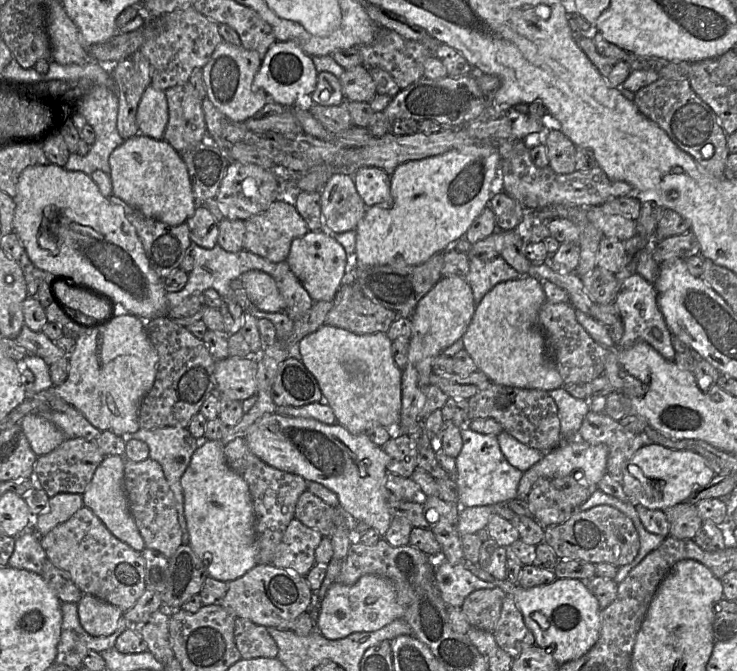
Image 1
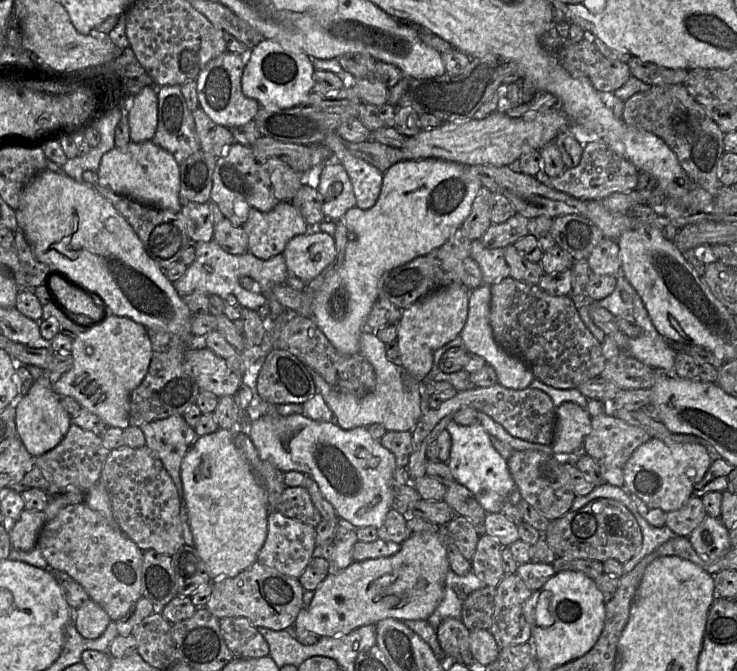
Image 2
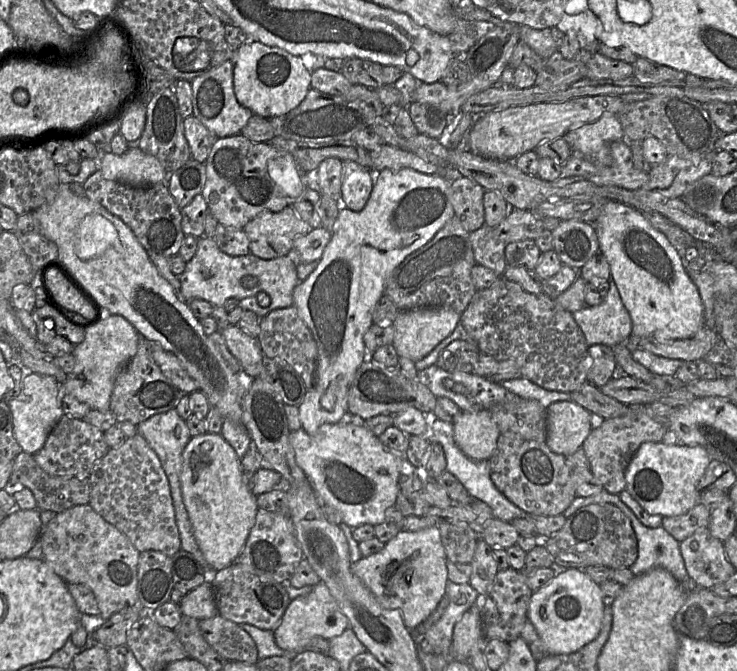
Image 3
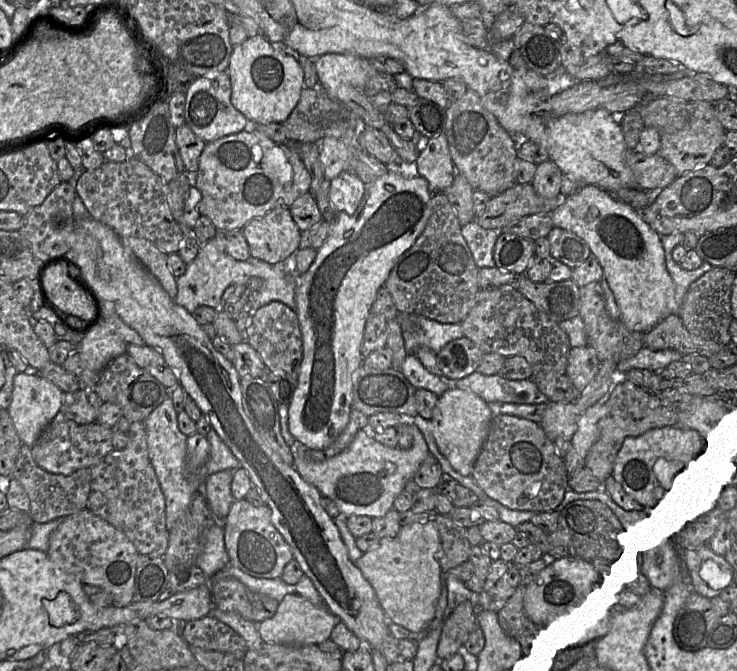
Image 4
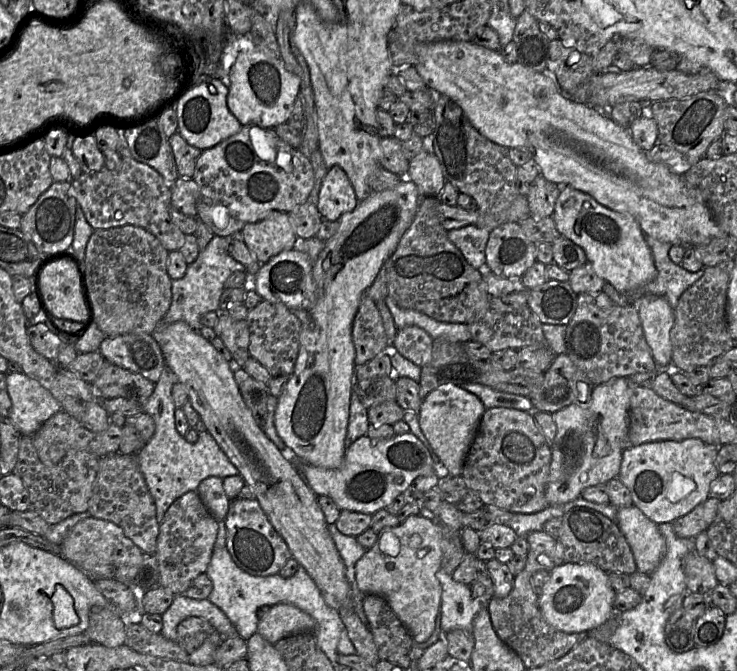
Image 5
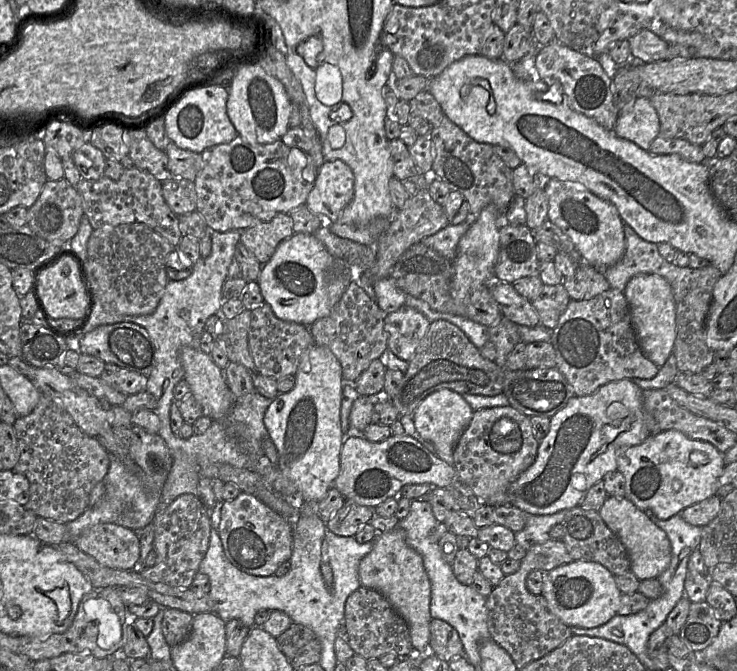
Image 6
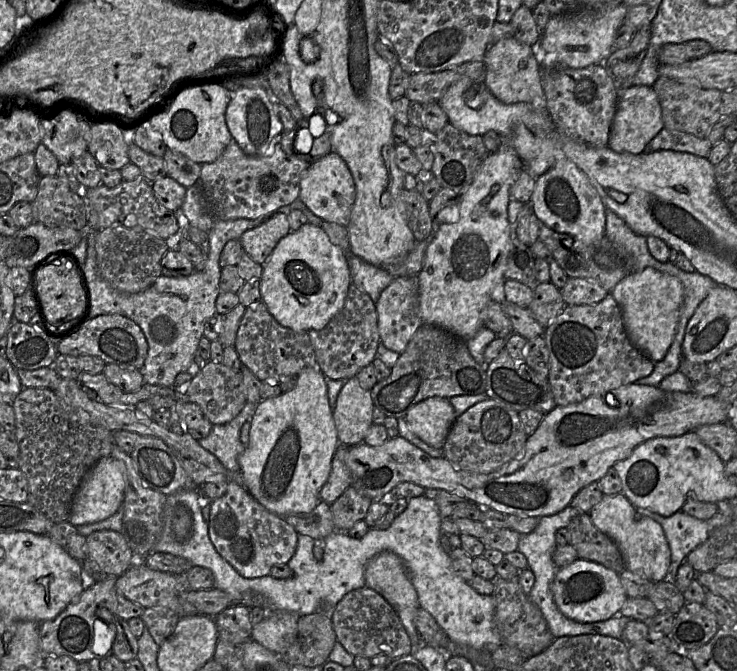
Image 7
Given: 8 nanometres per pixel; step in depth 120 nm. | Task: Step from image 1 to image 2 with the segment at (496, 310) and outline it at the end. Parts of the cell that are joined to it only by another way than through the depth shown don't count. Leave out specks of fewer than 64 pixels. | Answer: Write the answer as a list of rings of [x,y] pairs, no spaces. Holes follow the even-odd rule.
[[[481,285],[469,293],[467,321],[460,333],[463,341],[462,346],[475,355],[482,357],[487,364],[491,365],[497,374],[498,383],[507,389],[524,390],[529,388],[535,379],[530,368],[521,359],[504,351],[495,341],[490,326],[490,301],[491,285]]]

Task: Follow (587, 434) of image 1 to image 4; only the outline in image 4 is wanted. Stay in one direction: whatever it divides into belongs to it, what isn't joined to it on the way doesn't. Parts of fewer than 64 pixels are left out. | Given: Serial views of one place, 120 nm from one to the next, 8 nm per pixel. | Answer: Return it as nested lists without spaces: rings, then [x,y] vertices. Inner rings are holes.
[[[630,381],[610,392],[608,405],[608,415],[598,424],[599,437],[586,457],[586,467],[602,483],[613,477],[616,458],[626,438],[638,437],[652,429],[680,428],[677,414],[662,405],[659,395],[648,393]]]

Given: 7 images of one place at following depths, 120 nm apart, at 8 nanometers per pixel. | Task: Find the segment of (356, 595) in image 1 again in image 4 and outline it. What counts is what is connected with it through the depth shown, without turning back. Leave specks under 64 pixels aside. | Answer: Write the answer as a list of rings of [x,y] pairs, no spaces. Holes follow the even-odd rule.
[[[434,519],[401,526],[394,537],[380,539],[355,566],[373,587],[388,622],[410,632],[426,629],[434,618],[441,595],[442,544]],[[288,594],[279,602],[272,618],[258,623],[258,630],[262,640],[267,644],[319,645],[330,639],[331,632],[339,621],[341,620],[327,607],[318,607],[300,595]]]

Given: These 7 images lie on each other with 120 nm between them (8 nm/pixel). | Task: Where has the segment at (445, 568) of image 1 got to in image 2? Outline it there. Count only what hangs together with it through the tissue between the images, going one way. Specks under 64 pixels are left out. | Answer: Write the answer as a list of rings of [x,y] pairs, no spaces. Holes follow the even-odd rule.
[[[449,570],[445,578],[444,596],[427,619],[428,623],[436,630],[446,618],[461,619],[464,601],[472,592],[484,587],[486,584],[472,571],[459,576]]]

